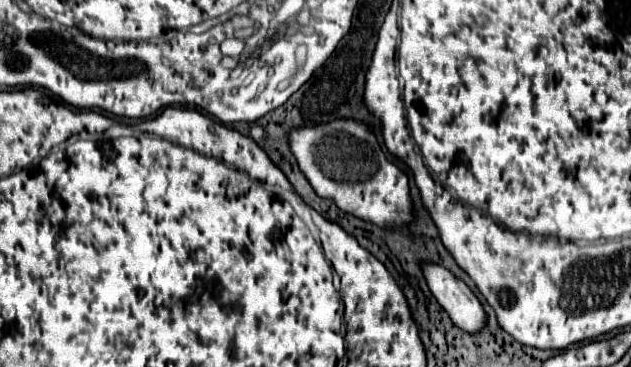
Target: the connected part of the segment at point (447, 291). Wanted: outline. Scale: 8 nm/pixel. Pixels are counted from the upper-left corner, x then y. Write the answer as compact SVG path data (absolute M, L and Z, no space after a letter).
M421 262L421 270L431 294L437 298L455 326L465 332L477 332L483 328L483 306L463 280L433 262Z

